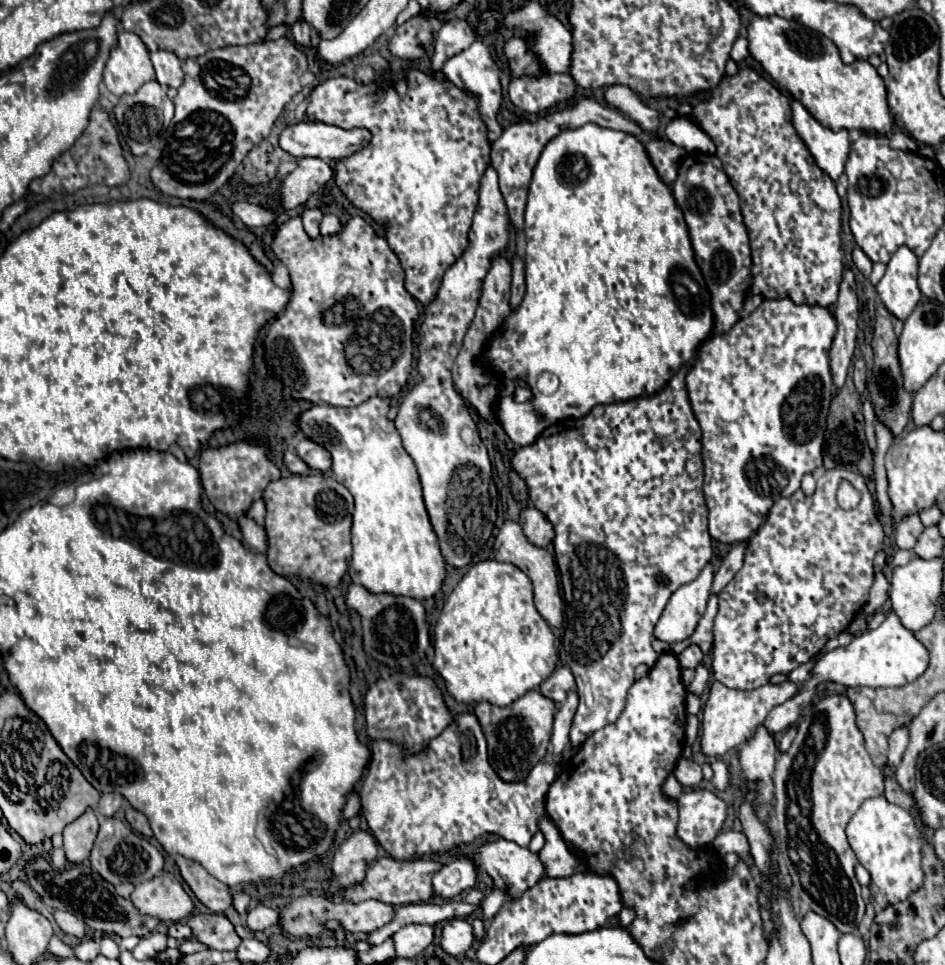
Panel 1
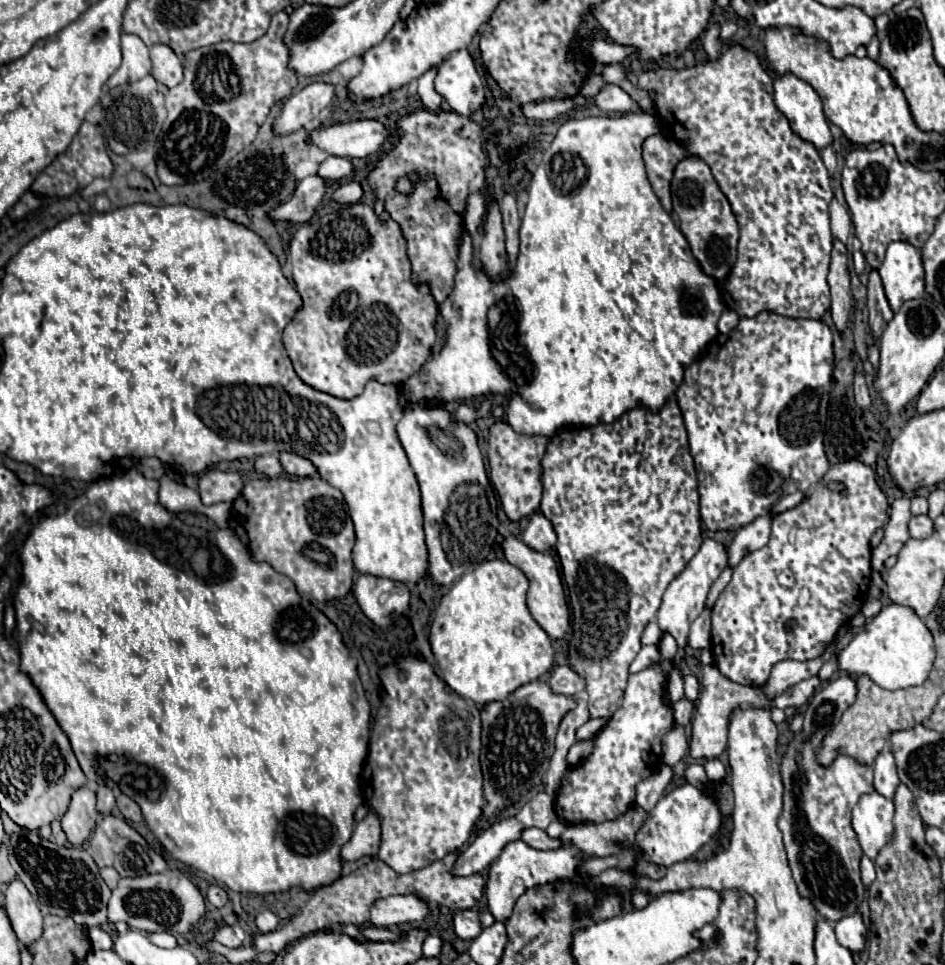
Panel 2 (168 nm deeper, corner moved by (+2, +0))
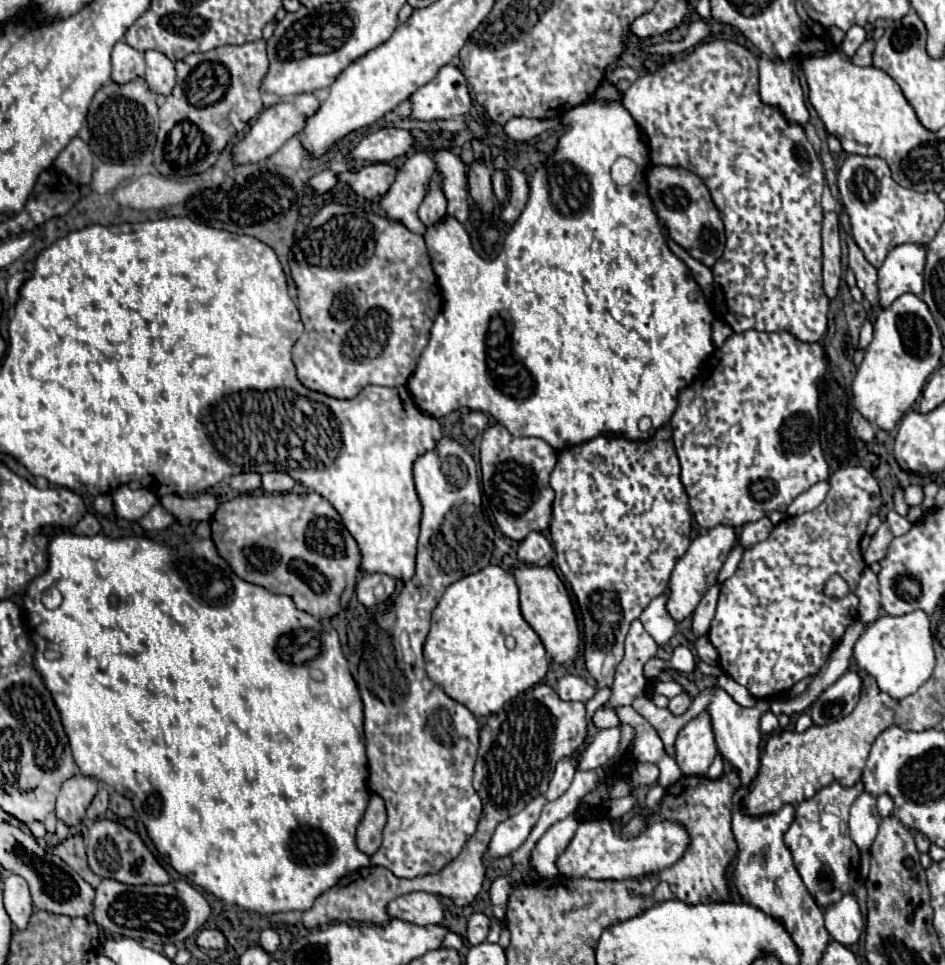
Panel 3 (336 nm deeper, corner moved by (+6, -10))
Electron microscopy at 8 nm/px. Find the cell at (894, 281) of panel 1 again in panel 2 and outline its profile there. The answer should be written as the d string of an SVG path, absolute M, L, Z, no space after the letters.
M892 242L886 250L886 258L878 270L890 308L898 308L906 300L924 296L924 268L920 250L908 242Z

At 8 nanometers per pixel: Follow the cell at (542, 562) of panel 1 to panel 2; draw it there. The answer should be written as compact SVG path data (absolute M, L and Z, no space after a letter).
M512 534L506 536L506 540L502 542L502 550L504 550L504 558L510 564L514 564L516 568L520 568L526 574L526 578L530 580L528 608L530 608L530 614L534 616L534 620L546 630L546 634L550 638L562 638L568 630L570 614L568 614L568 604L566 604L562 580L560 580L560 574L556 568L556 560L548 552L532 550L530 546L526 546L520 538L516 538Z

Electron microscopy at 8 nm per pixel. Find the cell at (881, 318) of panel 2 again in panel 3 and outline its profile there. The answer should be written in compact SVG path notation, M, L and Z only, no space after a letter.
M842 208L840 212L840 224L848 236L848 264L852 268L852 272L856 274L856 280L858 280L858 288L864 292L864 298L868 302L872 302L872 306L876 308L878 306L878 286L876 286L876 268L872 264L866 262L862 250L858 248L858 244L852 240L852 230L850 230L850 220L848 220L848 214L846 210Z

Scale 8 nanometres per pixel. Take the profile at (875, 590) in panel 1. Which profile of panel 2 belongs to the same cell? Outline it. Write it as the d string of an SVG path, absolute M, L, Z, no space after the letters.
M900 498L892 504L892 514L888 524L884 526L884 540L882 544L872 550L872 568L874 572L882 572L884 560L892 554L898 554L902 550L902 544L910 538L908 522L910 522L910 498Z

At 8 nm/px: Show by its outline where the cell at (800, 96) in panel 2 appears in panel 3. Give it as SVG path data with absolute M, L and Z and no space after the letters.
M760 56L758 68L762 102L778 106L792 124L804 126L808 122L808 108L800 80L794 72L796 60L768 60Z

